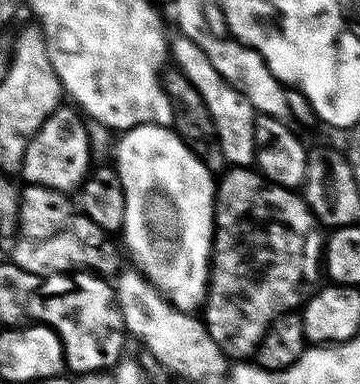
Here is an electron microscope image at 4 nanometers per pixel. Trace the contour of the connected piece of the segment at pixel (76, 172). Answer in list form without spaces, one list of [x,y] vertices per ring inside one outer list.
[[[62,106],[51,113],[47,122],[33,137],[23,154],[19,175],[25,184],[47,186],[66,194],[72,188],[80,189],[90,175],[89,168],[89,132],[85,129],[86,121],[82,113],[73,106]]]

